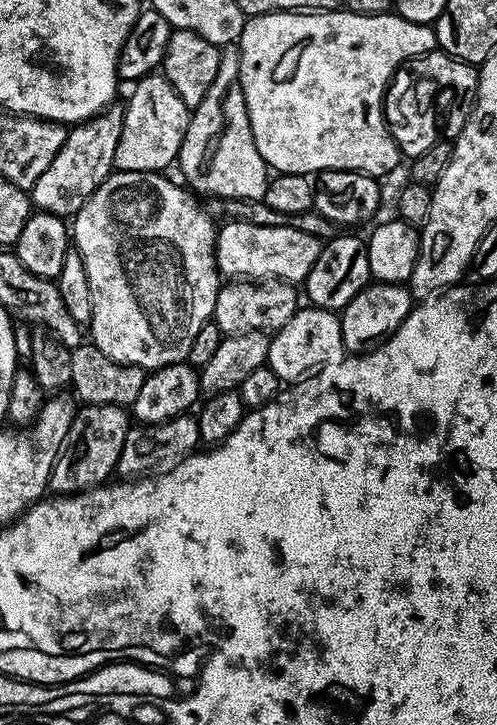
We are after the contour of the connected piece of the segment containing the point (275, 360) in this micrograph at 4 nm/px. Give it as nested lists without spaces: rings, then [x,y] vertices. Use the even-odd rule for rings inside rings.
[[[300,306],[286,326],[271,333],[266,364],[278,374],[280,381],[299,382],[319,368],[344,359],[345,355],[339,315],[330,308]]]

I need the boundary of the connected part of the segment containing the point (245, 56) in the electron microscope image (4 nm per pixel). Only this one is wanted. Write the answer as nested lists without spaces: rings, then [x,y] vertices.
[[[281,10],[263,12],[261,16],[245,19],[238,43],[242,94],[246,98],[246,110],[250,118],[250,130],[254,134],[254,146],[258,146],[258,154],[262,154],[264,163],[273,173],[308,176],[328,170],[346,170],[383,178],[387,172],[392,172],[399,166],[402,153],[390,134],[387,122],[384,121],[384,94],[392,83],[392,75],[404,61],[411,60],[414,56],[425,56],[427,52],[437,47],[435,27],[418,22],[406,22],[406,18],[395,14],[363,16],[347,10]]]

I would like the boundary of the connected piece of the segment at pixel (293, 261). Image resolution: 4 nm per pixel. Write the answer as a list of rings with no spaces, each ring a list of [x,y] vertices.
[[[229,219],[228,224],[216,233],[216,267],[221,277],[229,281],[251,280],[256,282],[287,282],[299,285],[310,274],[322,247],[312,232],[292,228],[291,223],[282,226],[258,226],[249,220]]]

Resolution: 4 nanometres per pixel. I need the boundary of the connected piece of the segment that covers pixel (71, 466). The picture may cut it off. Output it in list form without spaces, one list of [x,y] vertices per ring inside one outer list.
[[[84,404],[79,409],[70,426],[70,434],[64,443],[64,449],[52,468],[52,476],[48,487],[56,494],[87,492],[90,488],[98,488],[109,479],[108,475],[116,472],[116,463],[122,454],[122,442],[126,442],[126,434],[130,427],[130,412],[127,407],[118,404]]]

